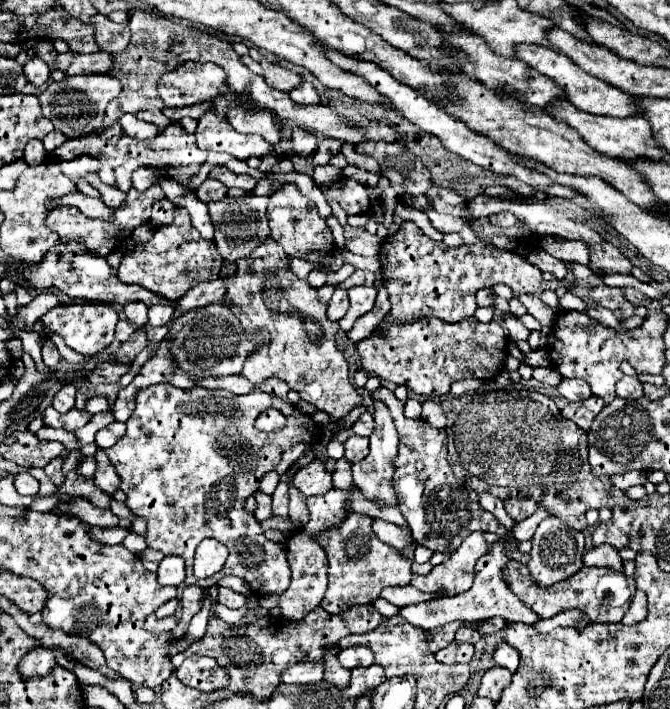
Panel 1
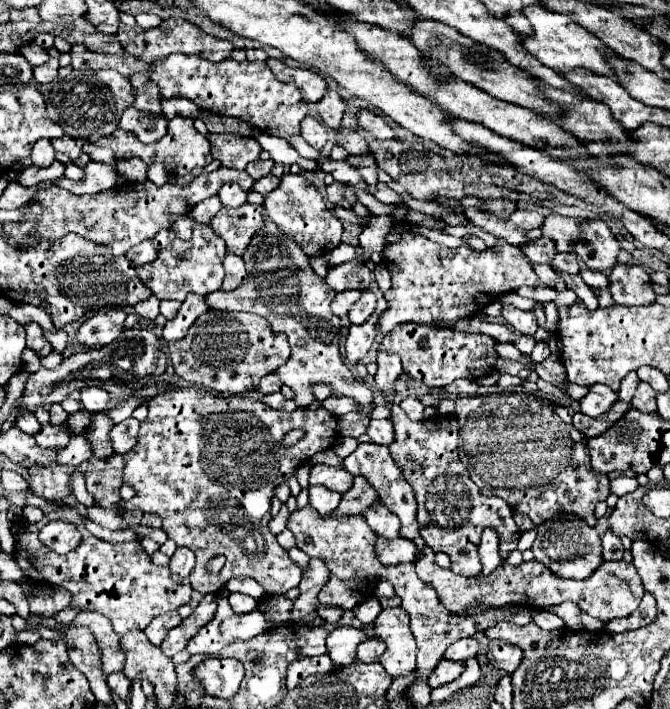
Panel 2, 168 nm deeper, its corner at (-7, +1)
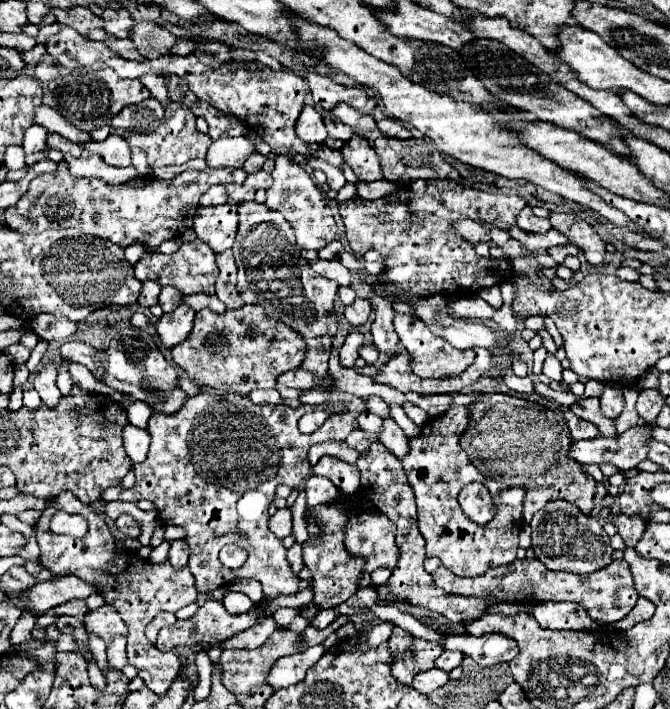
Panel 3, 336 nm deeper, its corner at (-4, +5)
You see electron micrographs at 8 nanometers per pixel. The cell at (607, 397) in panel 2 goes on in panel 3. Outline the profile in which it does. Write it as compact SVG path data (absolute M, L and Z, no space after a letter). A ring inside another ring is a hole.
M606 385L602 397L600 397L600 403L602 403L602 413L604 417L608 419L616 419L622 409L624 409L624 397L622 397L622 389L620 387L614 387L614 385Z

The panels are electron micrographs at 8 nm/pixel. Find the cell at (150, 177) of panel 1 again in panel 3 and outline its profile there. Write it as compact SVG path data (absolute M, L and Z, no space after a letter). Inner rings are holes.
M110 135L104 143L84 143L84 149L104 157L104 161L108 165L114 165L114 167L128 167L130 165L130 147L124 137Z

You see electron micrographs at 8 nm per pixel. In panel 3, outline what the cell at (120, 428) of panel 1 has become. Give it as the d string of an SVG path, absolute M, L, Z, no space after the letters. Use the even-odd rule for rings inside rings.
M134 425L124 427L124 449L132 463L142 463L148 455L150 435L146 429L138 429Z

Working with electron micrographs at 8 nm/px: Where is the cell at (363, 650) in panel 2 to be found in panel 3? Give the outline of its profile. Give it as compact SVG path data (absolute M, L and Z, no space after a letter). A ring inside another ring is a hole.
M380 623L380 625L372 627L370 633L368 633L368 643L380 645L380 643L388 641L390 635L392 635L392 629L394 629L394 623Z

